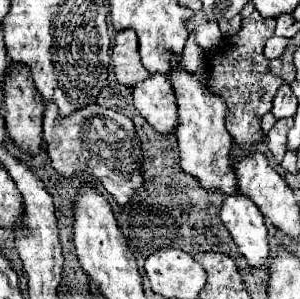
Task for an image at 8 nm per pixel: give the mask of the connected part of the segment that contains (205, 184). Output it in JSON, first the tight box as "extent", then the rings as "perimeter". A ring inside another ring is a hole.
{"extent":[170,64,238,194],"perimeter":[[[176,64],[174,70],[170,72],[170,80],[176,92],[178,116],[180,116],[180,124],[176,130],[178,150],[180,150],[180,168],[186,174],[200,180],[200,186],[210,192],[218,190],[222,194],[236,194],[238,192],[236,174],[230,162],[230,150],[232,150],[234,140],[224,126],[226,102],[210,94],[208,88],[194,74],[180,70],[180,64]]]}

